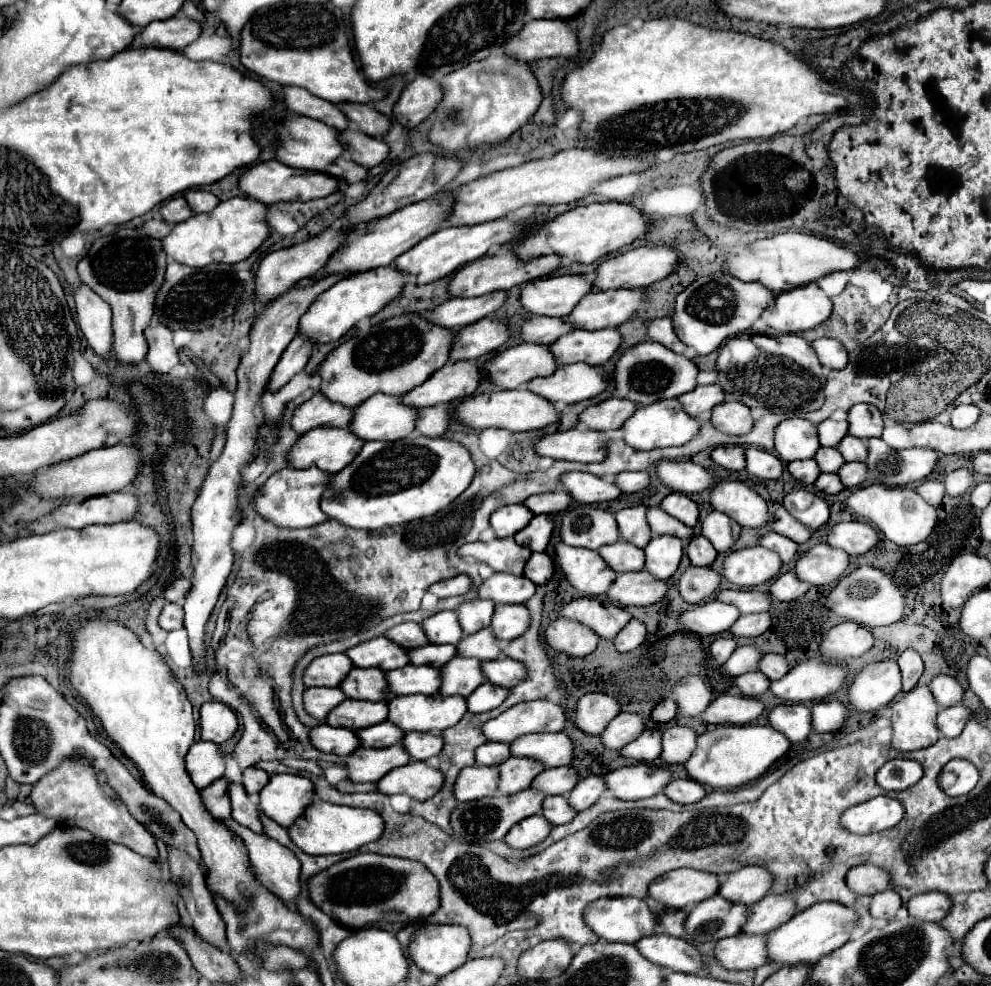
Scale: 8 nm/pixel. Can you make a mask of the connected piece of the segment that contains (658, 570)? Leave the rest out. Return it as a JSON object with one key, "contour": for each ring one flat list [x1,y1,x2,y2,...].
{"contour":[[663,535,653,537,649,545,645,547,645,567,649,573,655,573,657,579,669,579,681,561,683,555,683,543,677,537]]}

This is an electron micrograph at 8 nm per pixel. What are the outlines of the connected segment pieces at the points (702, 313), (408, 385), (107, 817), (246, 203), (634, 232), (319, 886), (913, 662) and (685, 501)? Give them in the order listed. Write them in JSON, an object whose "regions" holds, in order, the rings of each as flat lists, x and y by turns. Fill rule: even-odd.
{"regions":[[[729,273,701,277,677,295,673,311,675,333,685,345,693,347,697,355,709,355,725,339,751,329,751,325,761,317,763,309,767,309,767,303,771,303,773,299,775,293,771,293,771,289,759,285,757,281,745,283,737,277,731,277]],[[407,313,401,317,391,317,381,321,379,325,373,325,369,333,347,339,337,349,333,349,327,359,319,367,321,375,321,393,337,403,343,403,347,407,357,407,363,401,367,401,375,393,387,393,387,395,403,395,407,389,415,389,415,385,421,385,435,373,435,369,441,369,449,361,449,351,453,345,453,331,451,329,435,329,431,321,427,321,425,313]],[[63,761,55,771,51,771,49,775,45,775,41,781,33,785,31,799,33,805,37,807,37,813,45,817,87,829,95,837,121,843,139,855,157,859,157,847,153,835,129,815,129,811,121,805,121,801,117,801,117,797,111,793,105,779,81,761,75,763]],[[233,197,219,203,211,213,193,215,187,221,175,225,173,231,163,239,163,249,171,261,191,267,205,267,213,261,239,263,257,251,269,233,271,229,267,223,267,207,261,201,253,201,251,197]],[[593,203,587,207,575,207,543,225,537,233,525,237,517,247,517,255,521,259,533,259,539,255,555,253,569,261,593,263,599,257,619,251,631,245,633,241,641,239,651,227,653,221,647,215,643,215,633,203]],[[375,853,353,855,317,873,309,881,309,895,323,913,349,929,379,927,397,933,409,921,423,921,439,909,439,881,423,863]],[[907,649,901,653,901,657,897,659,899,667,901,667,901,675,903,675,903,691,909,691,917,685,921,673,923,673,923,661,921,655,915,649]],[[671,493,663,499,661,507,675,519,679,519,681,523,693,527,697,523,697,517,699,517,699,511,697,511,697,503,691,501,687,495,681,495,681,493]]]}

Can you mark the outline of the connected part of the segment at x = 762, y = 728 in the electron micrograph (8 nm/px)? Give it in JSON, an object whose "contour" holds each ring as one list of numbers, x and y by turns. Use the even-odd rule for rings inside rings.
{"contour":[[769,725,717,727,699,735,699,745,691,759,685,763,685,769,701,785,711,785,713,789,735,789,763,775,769,765,787,753,789,745,789,739]]}

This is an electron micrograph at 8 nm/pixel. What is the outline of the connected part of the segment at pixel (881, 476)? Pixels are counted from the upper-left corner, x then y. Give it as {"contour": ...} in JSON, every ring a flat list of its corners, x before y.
{"contour":[[869,439,869,481,883,483,887,487,903,487,925,479,935,463,937,453,931,449,891,449,883,439]]}

